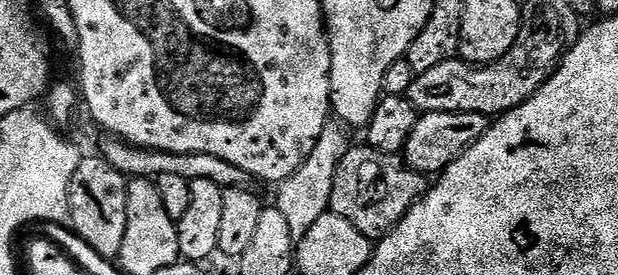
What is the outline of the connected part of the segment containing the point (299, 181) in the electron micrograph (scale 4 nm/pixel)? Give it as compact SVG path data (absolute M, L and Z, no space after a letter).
M327 124L319 141L316 143L316 148L309 154L308 161L302 163L296 173L277 186L278 199L276 199L276 206L287 218L288 225L291 226L292 233L296 239L302 238L304 233L322 215L327 214L330 208L336 169L339 161L347 155L350 148L350 141L348 141L345 133L347 134L339 124Z

